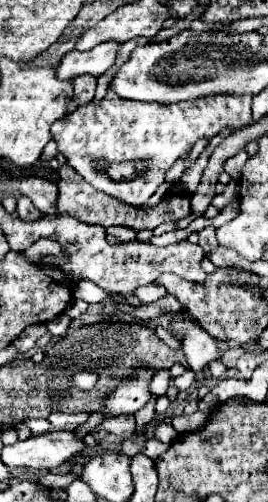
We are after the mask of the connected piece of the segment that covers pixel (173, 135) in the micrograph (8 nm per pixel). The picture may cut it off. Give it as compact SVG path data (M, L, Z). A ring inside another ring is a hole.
M109 93L101 101L101 105L81 105L77 111L69 113L67 117L55 121L51 125L51 133L59 145L59 153L67 157L67 163L95 189L117 197L127 205L141 207L145 201L157 191L157 187L165 181L165 171L183 155L187 153L197 139L201 137L215 137L221 129L233 127L239 129L251 123L251 97L233 97L233 95L217 95L217 97L201 97L193 101L179 101L173 105L157 105L157 103L143 103L143 101L129 101L117 97L117 93ZM131 163L131 177L123 177L111 167Z

